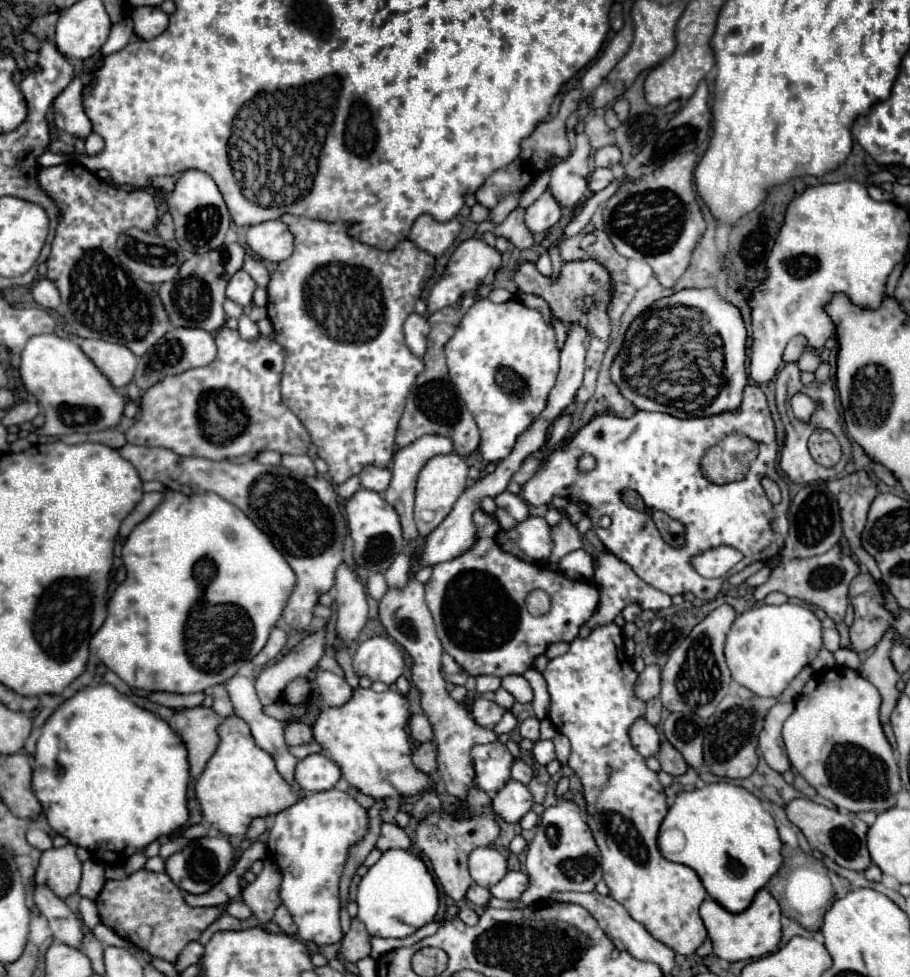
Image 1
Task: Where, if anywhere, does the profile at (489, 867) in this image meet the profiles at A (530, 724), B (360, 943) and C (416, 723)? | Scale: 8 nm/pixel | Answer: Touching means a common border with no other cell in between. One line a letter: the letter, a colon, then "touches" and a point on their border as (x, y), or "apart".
A: apart
B: apart
C: apart

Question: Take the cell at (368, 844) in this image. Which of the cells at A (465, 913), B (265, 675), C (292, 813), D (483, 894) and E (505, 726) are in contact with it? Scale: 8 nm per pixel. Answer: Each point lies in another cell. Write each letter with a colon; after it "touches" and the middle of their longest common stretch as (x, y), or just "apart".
A: apart
B: apart
C: touches (348, 855)
D: apart
E: apart

